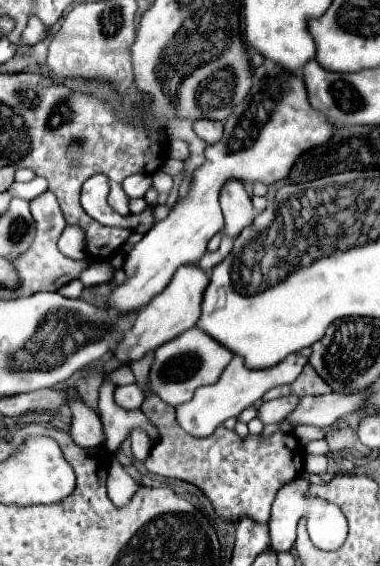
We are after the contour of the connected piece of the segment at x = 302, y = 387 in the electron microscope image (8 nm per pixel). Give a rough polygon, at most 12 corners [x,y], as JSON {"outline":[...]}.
{"outline":[[303,368],[293,384],[269,390],[263,400],[289,394],[315,396],[333,392],[311,368]]}

